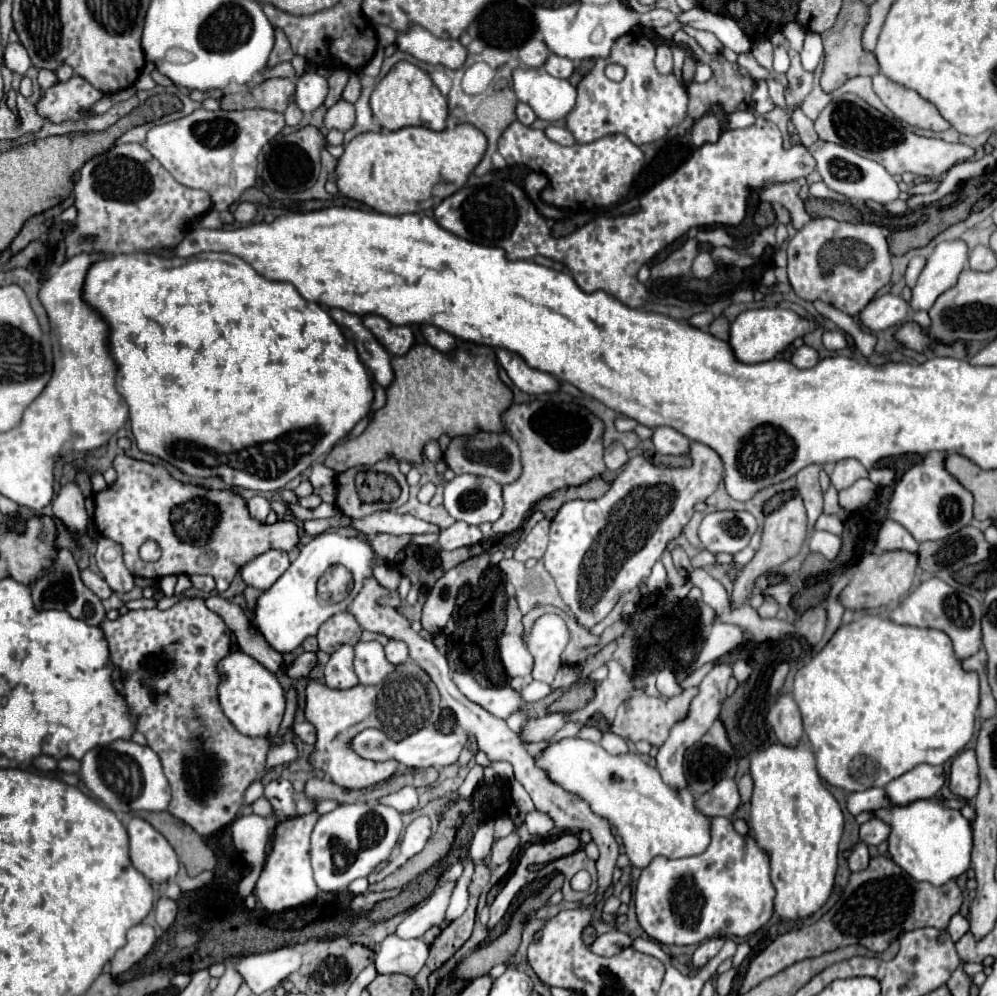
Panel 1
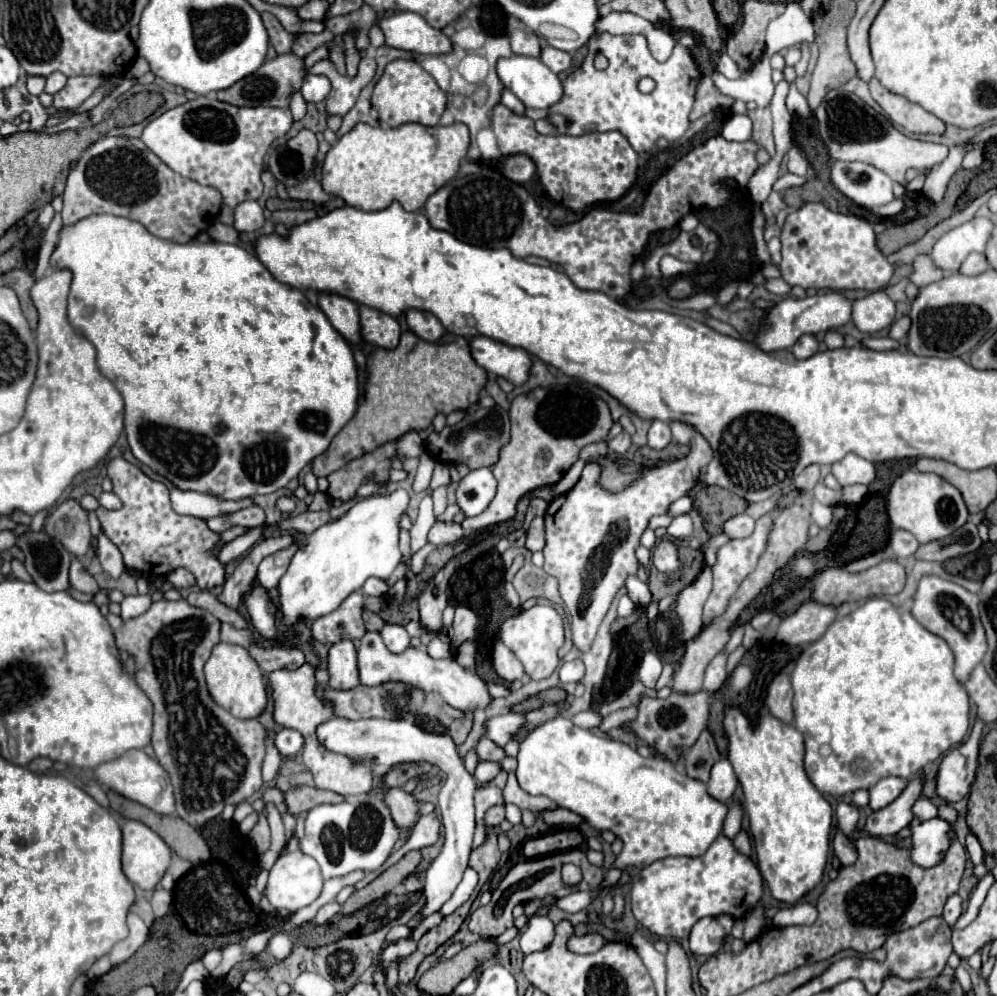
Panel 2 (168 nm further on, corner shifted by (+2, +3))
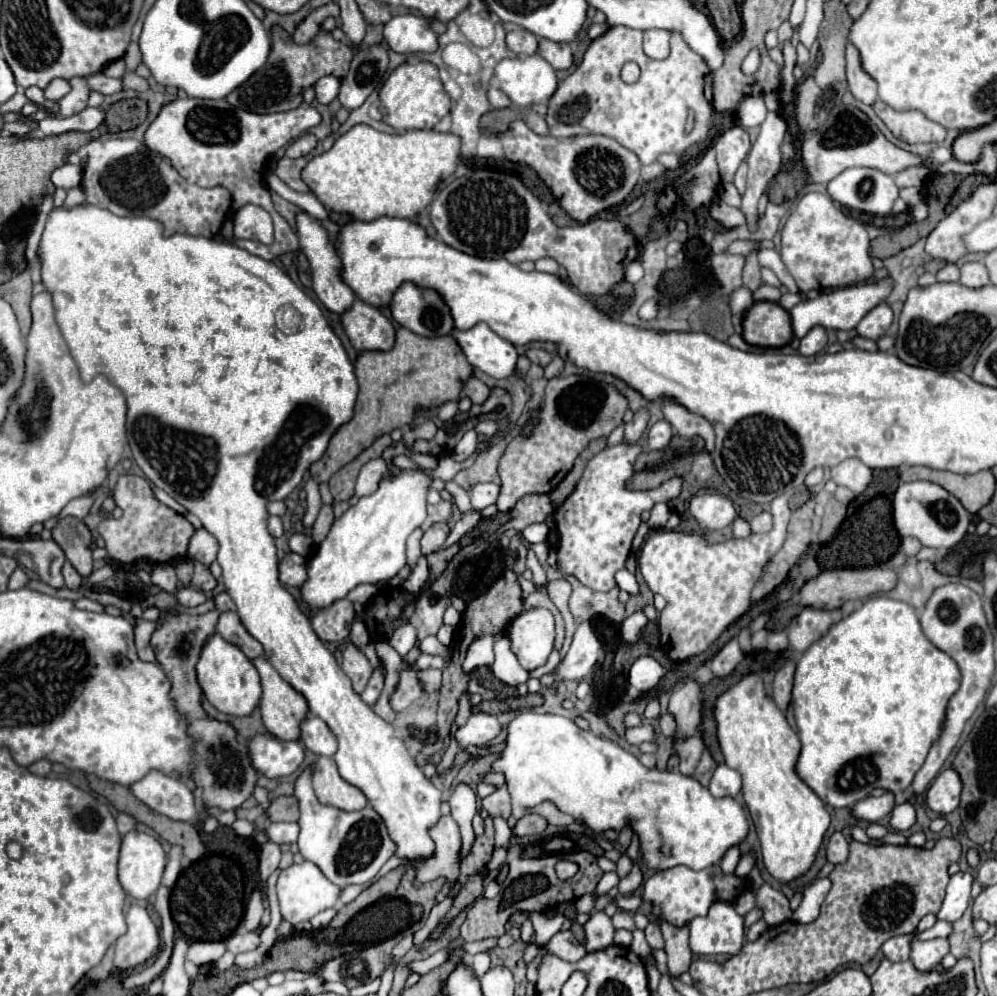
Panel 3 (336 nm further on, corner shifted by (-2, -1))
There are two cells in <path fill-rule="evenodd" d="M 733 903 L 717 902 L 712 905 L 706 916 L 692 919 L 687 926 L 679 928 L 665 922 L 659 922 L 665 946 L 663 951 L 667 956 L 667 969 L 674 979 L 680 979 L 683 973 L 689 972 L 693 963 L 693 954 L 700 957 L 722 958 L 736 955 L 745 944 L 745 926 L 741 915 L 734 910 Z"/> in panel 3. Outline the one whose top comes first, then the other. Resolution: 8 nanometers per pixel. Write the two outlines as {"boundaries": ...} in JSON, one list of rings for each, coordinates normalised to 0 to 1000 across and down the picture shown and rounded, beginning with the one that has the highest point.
{"boundaries":[[[[719,906],[708,920],[690,927],[694,958],[702,961],[724,962],[738,959],[747,948],[747,930],[735,907]]],[[[661,926],[667,950],[665,955],[669,960],[669,973],[676,983],[682,983],[685,977],[691,976],[695,967],[695,958],[691,948],[691,931],[676,931],[667,926]]]]}

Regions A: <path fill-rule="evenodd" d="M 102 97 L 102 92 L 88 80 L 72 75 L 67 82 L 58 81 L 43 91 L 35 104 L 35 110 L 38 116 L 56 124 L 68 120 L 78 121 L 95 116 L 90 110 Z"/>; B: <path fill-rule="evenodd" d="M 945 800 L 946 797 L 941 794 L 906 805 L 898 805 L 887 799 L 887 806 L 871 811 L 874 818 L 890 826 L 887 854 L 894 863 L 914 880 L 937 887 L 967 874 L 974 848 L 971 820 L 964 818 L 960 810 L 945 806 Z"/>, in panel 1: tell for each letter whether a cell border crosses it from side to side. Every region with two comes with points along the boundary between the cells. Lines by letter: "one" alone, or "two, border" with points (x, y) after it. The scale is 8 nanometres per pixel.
A: one
B: one

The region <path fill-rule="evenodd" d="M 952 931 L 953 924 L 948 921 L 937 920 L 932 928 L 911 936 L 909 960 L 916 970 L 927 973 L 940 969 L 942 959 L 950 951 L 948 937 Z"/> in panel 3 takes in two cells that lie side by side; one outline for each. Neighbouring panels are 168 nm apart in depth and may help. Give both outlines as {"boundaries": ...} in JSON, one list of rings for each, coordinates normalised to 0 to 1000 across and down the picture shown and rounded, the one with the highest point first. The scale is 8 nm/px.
{"boundaries":[[[[940,924],[938,929],[931,934],[919,937],[919,939],[926,944],[933,944],[938,942],[951,942],[956,935],[956,928],[947,924]]],[[[915,939],[912,948],[914,952],[912,964],[919,974],[927,977],[943,973],[945,963],[953,955],[951,942],[926,944],[920,939]]]]}

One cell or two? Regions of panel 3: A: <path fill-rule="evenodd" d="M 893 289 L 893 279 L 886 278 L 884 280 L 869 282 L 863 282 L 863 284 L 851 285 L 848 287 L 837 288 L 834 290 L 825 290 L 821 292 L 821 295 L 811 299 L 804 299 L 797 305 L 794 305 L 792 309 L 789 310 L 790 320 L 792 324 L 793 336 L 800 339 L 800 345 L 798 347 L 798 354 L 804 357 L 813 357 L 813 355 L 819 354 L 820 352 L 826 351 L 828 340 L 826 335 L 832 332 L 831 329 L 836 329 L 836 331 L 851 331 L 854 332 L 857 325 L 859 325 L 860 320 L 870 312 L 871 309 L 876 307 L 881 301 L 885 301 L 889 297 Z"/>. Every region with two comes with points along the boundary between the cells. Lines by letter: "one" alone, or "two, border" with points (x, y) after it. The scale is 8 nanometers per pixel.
A: two, border (828, 332), (822, 326), (816, 325), (801, 340)

